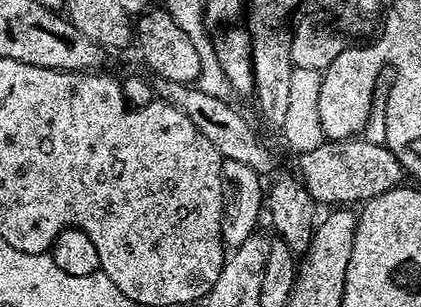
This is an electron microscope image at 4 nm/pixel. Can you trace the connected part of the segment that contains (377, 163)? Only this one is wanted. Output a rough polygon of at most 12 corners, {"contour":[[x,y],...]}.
{"contour":[[323,141],[299,155],[321,205],[361,203],[405,171],[383,143]]}

